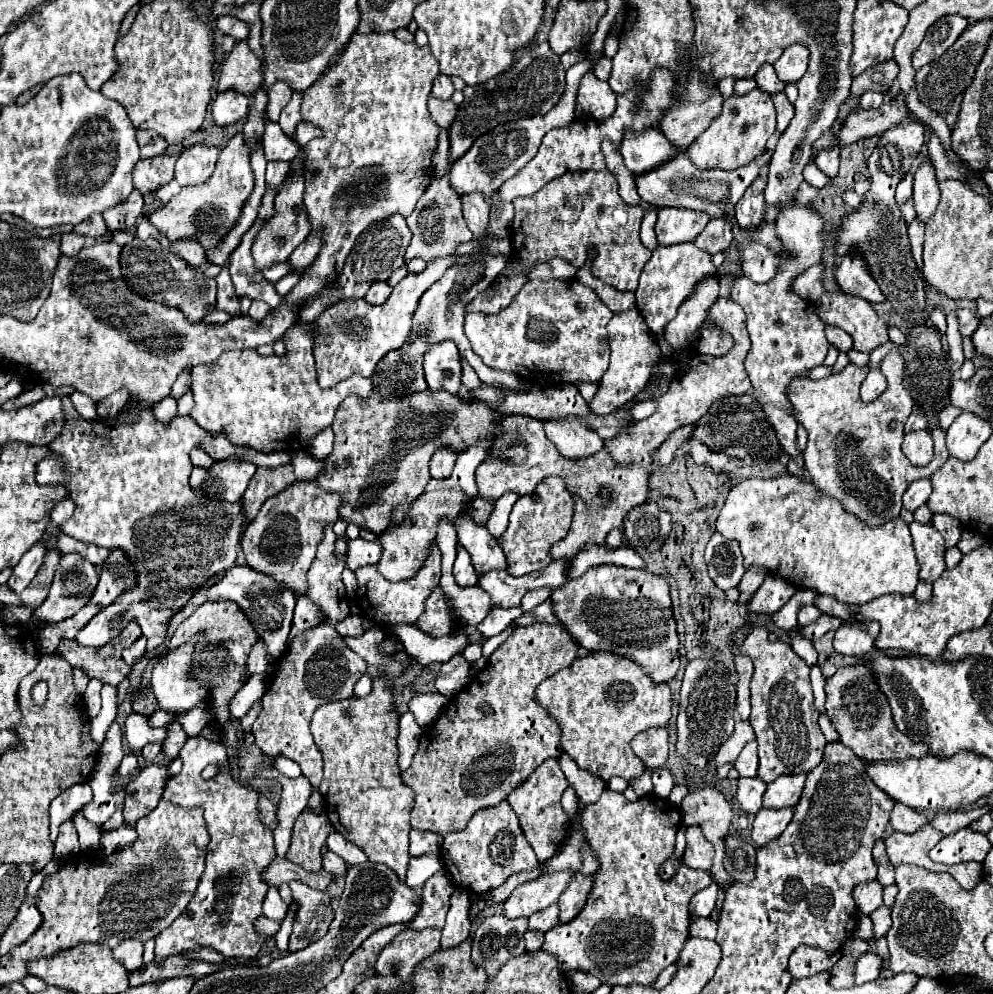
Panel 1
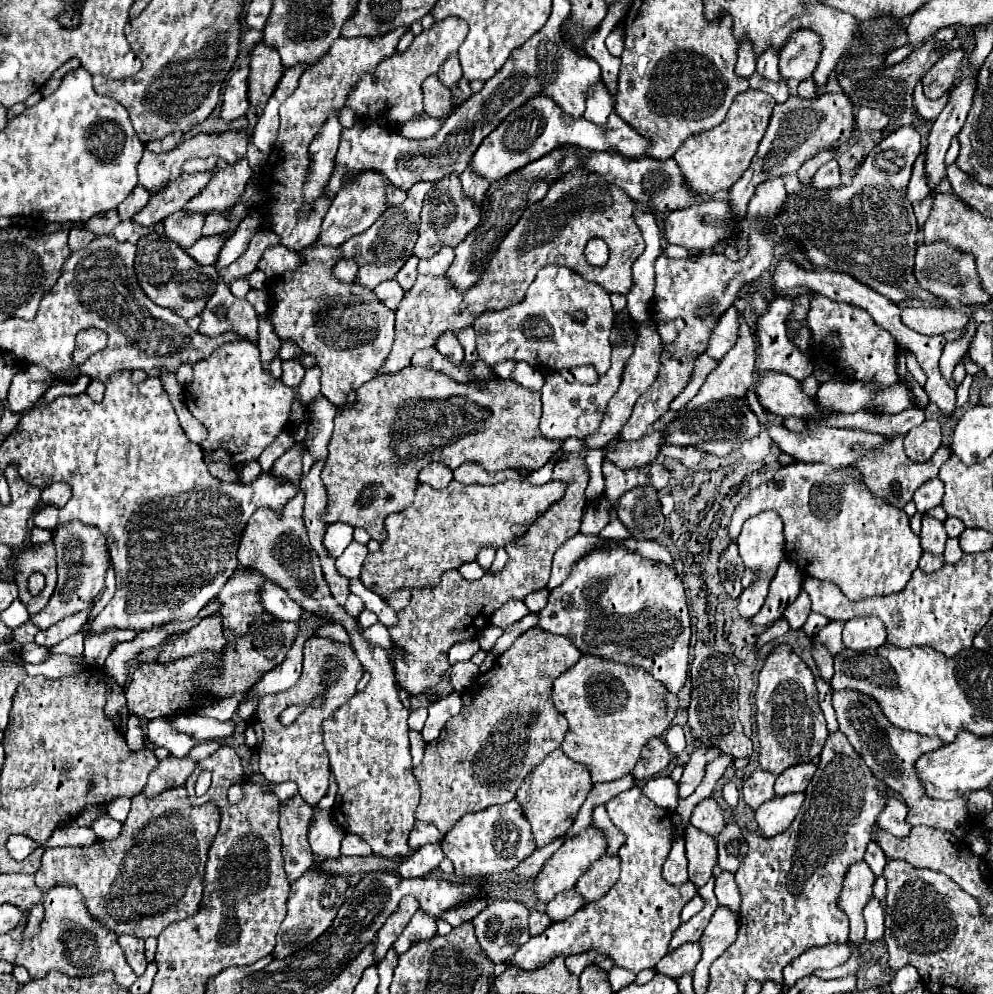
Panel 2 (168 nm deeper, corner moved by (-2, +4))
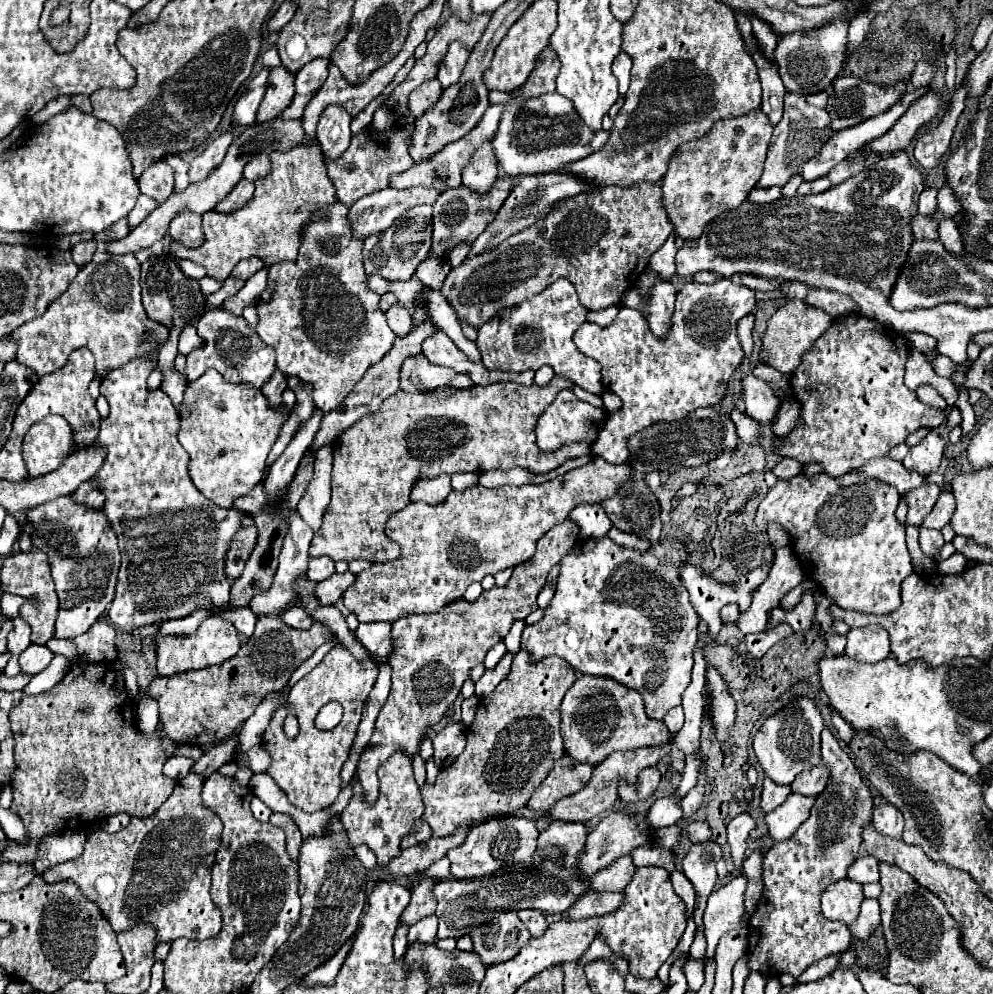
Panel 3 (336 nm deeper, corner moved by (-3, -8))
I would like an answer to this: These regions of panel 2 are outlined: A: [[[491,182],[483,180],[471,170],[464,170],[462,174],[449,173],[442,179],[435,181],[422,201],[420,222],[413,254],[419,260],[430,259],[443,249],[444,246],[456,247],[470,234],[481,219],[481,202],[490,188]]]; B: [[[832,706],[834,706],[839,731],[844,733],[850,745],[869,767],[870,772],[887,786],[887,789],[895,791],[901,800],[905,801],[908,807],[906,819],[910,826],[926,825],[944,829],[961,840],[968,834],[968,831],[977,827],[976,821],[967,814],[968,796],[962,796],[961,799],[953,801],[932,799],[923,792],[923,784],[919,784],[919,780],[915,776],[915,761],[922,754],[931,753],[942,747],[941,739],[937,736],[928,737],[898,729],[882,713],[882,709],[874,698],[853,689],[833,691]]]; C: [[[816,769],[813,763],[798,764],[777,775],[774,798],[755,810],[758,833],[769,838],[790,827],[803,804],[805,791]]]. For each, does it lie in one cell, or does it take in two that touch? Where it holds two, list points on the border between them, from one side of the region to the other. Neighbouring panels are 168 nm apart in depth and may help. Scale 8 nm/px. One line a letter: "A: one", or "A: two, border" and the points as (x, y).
A: two, border (459, 174), (461, 193), (472, 203), (479, 205)
B: one
C: two, border (804, 792), (789, 793), (775, 796)

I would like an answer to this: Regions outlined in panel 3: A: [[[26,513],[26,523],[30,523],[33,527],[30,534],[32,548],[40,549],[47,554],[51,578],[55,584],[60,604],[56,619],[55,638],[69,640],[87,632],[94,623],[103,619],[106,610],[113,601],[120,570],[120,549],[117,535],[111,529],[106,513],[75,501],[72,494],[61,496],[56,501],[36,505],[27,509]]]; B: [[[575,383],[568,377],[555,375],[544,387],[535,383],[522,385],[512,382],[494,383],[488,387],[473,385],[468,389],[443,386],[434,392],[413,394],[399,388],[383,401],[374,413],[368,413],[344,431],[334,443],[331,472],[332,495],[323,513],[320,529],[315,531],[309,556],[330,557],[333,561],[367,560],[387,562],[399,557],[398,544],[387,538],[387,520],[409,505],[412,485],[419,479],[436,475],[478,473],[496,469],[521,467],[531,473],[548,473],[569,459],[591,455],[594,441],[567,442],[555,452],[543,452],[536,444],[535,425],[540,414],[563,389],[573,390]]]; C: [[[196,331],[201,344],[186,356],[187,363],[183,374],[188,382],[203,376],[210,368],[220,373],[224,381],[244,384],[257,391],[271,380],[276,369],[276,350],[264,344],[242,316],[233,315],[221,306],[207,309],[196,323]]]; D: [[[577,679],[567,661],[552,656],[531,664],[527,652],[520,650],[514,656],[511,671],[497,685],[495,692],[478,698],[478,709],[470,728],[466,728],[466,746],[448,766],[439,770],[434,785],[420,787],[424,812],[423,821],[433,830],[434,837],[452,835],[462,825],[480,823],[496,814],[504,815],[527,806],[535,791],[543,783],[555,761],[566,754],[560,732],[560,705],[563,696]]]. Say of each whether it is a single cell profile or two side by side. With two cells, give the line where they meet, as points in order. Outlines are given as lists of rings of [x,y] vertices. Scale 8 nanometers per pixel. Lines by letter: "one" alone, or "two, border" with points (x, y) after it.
A: one
B: one
C: one
D: one

